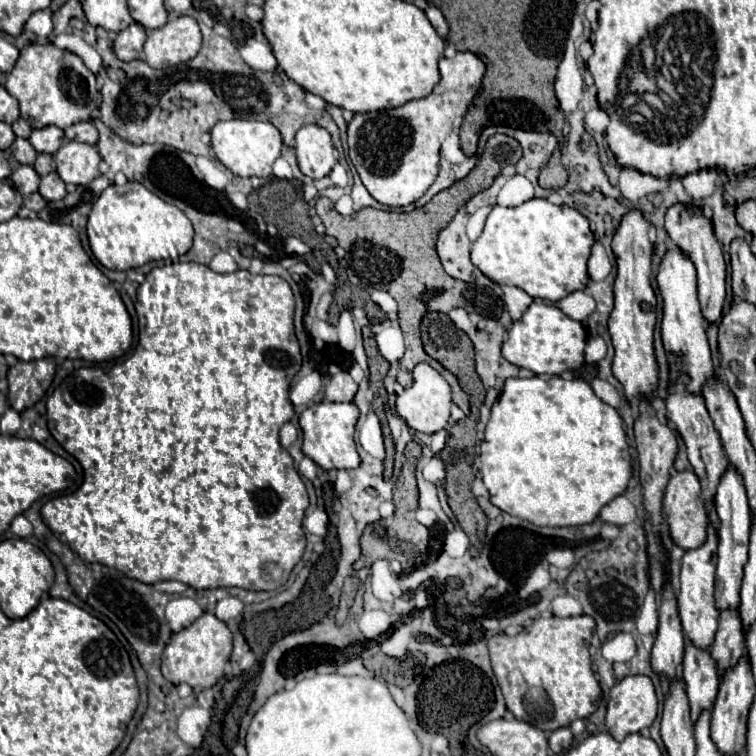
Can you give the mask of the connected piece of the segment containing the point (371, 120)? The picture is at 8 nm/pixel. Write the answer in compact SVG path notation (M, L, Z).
M457 52L453 58L441 58L439 70L441 82L427 98L411 100L393 110L355 114L347 124L349 158L359 172L363 186L385 206L413 204L435 182L441 142L473 102L485 74L485 64L473 52Z

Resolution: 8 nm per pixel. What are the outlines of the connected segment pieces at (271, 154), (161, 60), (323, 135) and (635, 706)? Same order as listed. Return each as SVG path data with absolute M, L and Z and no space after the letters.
M227 120L219 122L211 128L211 148L217 156L217 160L231 170L237 176L259 176L259 178L269 178L273 162L281 154L281 134L279 130L269 124L269 122L253 122L253 120Z
M179 16L157 30L147 30L143 52L151 68L169 68L195 58L199 46L201 32L197 22L189 16Z
M309 124L295 136L295 154L299 170L309 178L323 178L335 164L335 148L325 128Z
M627 676L611 688L605 726L615 740L649 728L657 718L657 698L651 678Z

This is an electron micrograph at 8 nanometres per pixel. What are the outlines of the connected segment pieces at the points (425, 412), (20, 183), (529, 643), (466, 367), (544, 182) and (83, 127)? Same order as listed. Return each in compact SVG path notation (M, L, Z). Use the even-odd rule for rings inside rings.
M417 364L413 370L413 386L407 388L395 402L397 414L407 422L411 430L423 432L423 434L435 434L437 430L443 430L449 422L449 410L451 410L451 388L445 382L445 378L433 370L429 364Z
M19 166L13 174L11 174L11 182L13 186L23 194L29 196L33 192L37 192L39 186L39 174L33 170L33 166Z
M591 616L537 618L519 634L495 634L489 638L489 654L495 678L505 696L507 710L517 720L553 732L577 718L593 714L601 700L599 682L591 670L589 640L595 628Z
M427 312L421 320L421 340L423 340L423 348L425 352L439 360L439 364L443 364L451 374L457 376L461 388L469 394L469 400L471 400L471 408L473 412L483 404L483 398L485 398L485 390L483 390L483 382L479 378L479 374L475 372L475 362L473 362L473 344L469 340L469 336L459 330L447 314L441 314L441 312Z
M545 166L539 174L539 186L549 188L549 190L559 190L567 184L567 170L565 166Z
M77 122L64 130L65 136L75 142L85 142L85 144L95 144L97 142L97 130L93 122Z

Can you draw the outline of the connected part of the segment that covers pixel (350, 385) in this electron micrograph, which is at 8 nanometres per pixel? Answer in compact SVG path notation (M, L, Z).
M339 372L331 376L331 382L325 388L325 398L329 402L351 402L357 392L357 384L351 380L347 372Z

